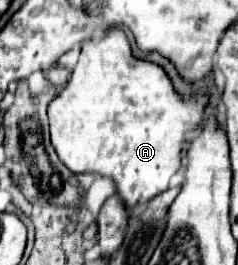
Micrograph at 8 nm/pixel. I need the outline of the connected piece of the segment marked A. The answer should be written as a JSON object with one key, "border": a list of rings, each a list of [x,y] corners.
{"border":[[[114,28],[108,30],[102,40],[88,40],[82,44],[80,60],[66,88],[48,106],[50,138],[58,158],[70,172],[96,172],[102,176],[110,176],[116,184],[118,196],[124,200],[126,208],[132,210],[136,206],[144,206],[168,188],[172,174],[176,174],[176,170],[180,168],[184,134],[200,126],[200,122],[204,120],[204,106],[206,98],[180,98],[162,68],[150,62],[136,60],[132,56],[126,34]]]}

